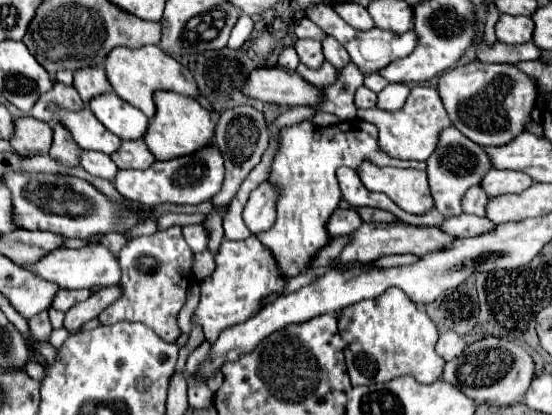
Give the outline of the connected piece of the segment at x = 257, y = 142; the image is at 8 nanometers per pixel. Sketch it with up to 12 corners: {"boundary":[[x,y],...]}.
{"boundary":[[249,104],[225,110],[215,144],[227,206],[269,144],[265,114]]}

